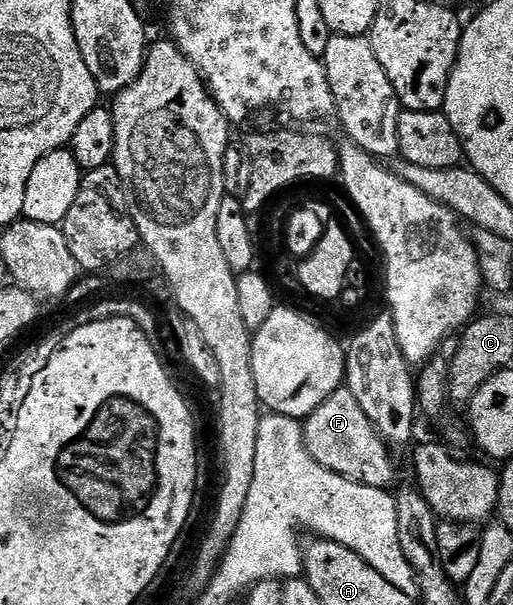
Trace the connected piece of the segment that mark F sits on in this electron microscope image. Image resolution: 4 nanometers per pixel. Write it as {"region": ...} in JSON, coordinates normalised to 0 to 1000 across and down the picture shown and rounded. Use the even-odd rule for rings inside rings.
{"region":[[[674,638],[643,651],[612,684],[598,688],[591,702],[593,729],[612,764],[635,770],[635,777],[731,807],[762,808],[774,798],[772,774],[764,769],[766,742],[735,717],[721,691],[713,691],[706,671],[698,671]]]}

